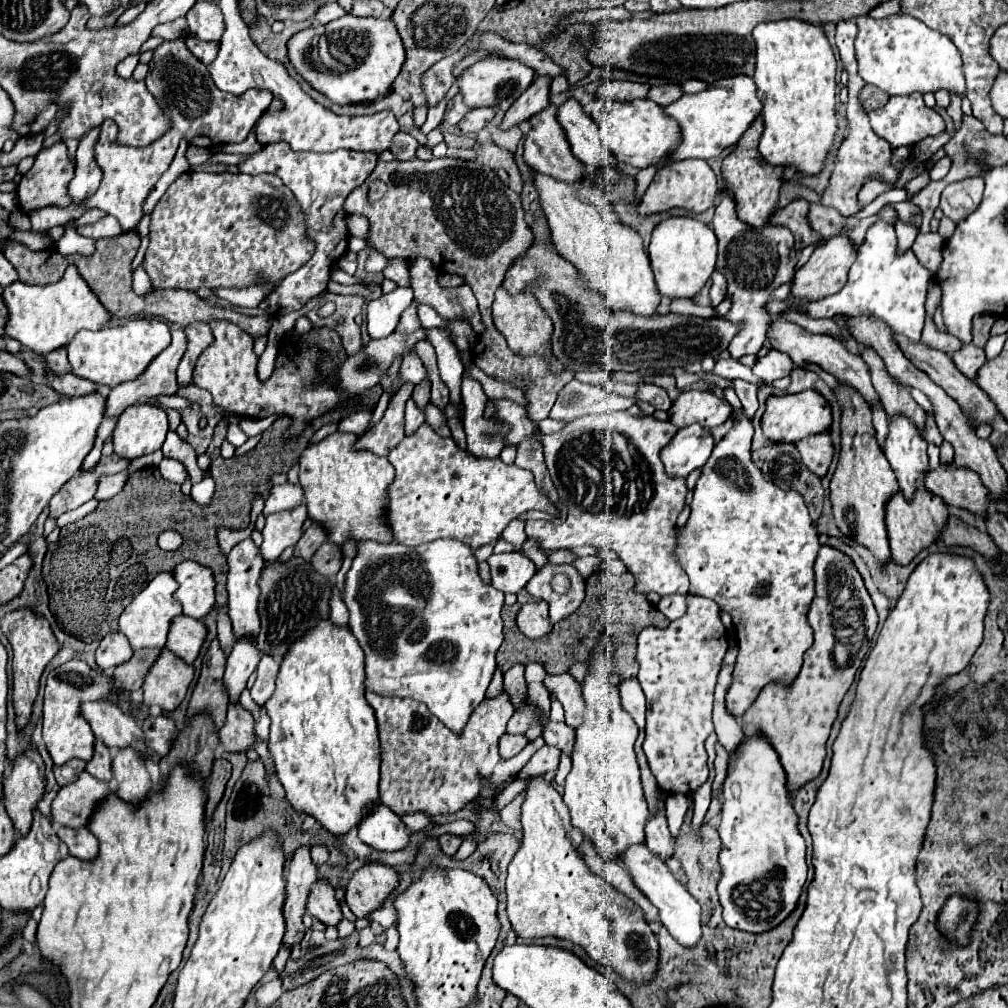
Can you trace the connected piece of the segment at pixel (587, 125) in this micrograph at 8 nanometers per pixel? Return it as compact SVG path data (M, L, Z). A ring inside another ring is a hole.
M569 98L559 106L557 122L563 128L565 138L571 144L571 152L577 156L577 160L589 164L589 168L599 166L605 154L601 154L599 148L601 140L597 136L597 126L575 98Z

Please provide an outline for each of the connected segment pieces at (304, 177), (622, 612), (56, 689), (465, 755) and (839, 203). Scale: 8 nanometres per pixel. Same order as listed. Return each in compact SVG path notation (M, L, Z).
M273 142L263 146L257 154L247 154L237 168L245 174L269 172L283 180L283 184L295 194L307 222L307 234L315 242L313 256L305 262L297 272L289 274L263 302L257 306L261 314L279 316L299 310L307 300L321 294L327 288L331 266L347 252L347 226L345 226L345 210L343 200L347 194L365 182L365 178L373 172L377 164L377 154L373 152L355 152L355 150L335 150L327 154L317 152L293 152L287 142Z
M629 572L621 576L591 576L587 580L587 592L583 604L573 612L571 616L563 618L553 626L553 630L545 638L529 640L525 634L519 632L515 624L515 614L519 610L519 604L503 606L501 618L503 618L503 634L505 640L501 644L501 650L497 650L497 666L507 672L513 664L529 664L529 662L541 662L545 664L545 670L551 674L567 672L571 664L575 662L587 662L589 652L593 644L599 638L599 632L603 628L609 628L611 634L611 648L613 648L613 684L631 678L637 674L637 636L647 626L669 626L669 620L655 610L645 596L633 592L633 576Z
M69 660L67 664L49 672L43 704L43 740L57 766L65 764L71 758L81 758L87 762L93 756L95 736L91 732L91 726L83 720L79 704L85 700L97 700L101 696L117 700L117 694L115 690L111 692L109 682L99 674L93 674L93 670L83 660Z
M505 690L495 698L485 698L485 702L473 710L463 734L453 734L453 730L429 714L423 702L413 702L409 698L383 698L373 692L365 692L365 696L373 706L379 724L381 802L399 816L415 810L421 810L429 816L453 814L467 802L475 800L483 786L493 786L497 792L501 792L517 778L519 770L533 754L545 745L543 738L539 737L514 756L512 763L500 763L497 742L513 714L511 696Z
M837 24L837 46L839 46L839 54L841 60L849 72L849 104L847 104L847 120L849 120L849 136L843 140L837 158L835 158L835 170L831 174L829 186L825 188L825 192L821 194L821 204L823 206L831 206L835 210L839 210L843 216L851 216L859 210L857 206L857 192L861 190L861 186L865 184L867 176L875 176L879 180L885 182L895 182L899 178L899 172L895 168L891 168L889 158L891 158L891 146L885 144L883 138L877 138L877 134L873 134L873 128L869 126L869 118L867 112L861 108L857 94L859 90L865 86L865 82L857 76L857 62L855 62L855 50L853 50L853 40L857 36L857 26L855 24Z

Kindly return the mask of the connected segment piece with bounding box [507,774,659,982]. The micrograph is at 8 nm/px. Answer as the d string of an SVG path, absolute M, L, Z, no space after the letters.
M543 774L541 776L535 776L529 780L527 788L525 788L525 800L521 804L521 824L523 824L523 838L521 838L521 844L519 844L519 850L517 854L513 856L511 864L509 864L509 874L507 874L507 914L509 914L509 920L513 924L513 930L521 936L521 938L541 938L541 936L559 936L559 938L565 938L565 940L571 940L573 944L579 944L587 950L587 954L595 960L595 962L601 962L605 966L609 966L611 970L623 974L625 978L631 978L635 982L641 982L645 978L653 978L653 974L657 972L657 938L653 934L653 930L649 928L645 916L643 916L643 910L633 904L625 894L619 894L611 884L607 884L601 876L597 876L589 866L587 862L583 860L581 856L581 842L583 842L583 834L581 830L577 830L573 824L571 824L571 818L569 818L569 810L565 808L563 800L561 800L561 794L555 790L553 782L549 782Z

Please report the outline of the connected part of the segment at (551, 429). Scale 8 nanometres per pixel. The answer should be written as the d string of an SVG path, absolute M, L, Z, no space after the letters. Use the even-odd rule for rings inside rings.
M548 417L548 418L542 420L538 426L542 433L553 434L553 433L561 430L562 428L564 428L565 425L566 425L566 423L564 423L564 422L559 422L559 421L553 420Z

